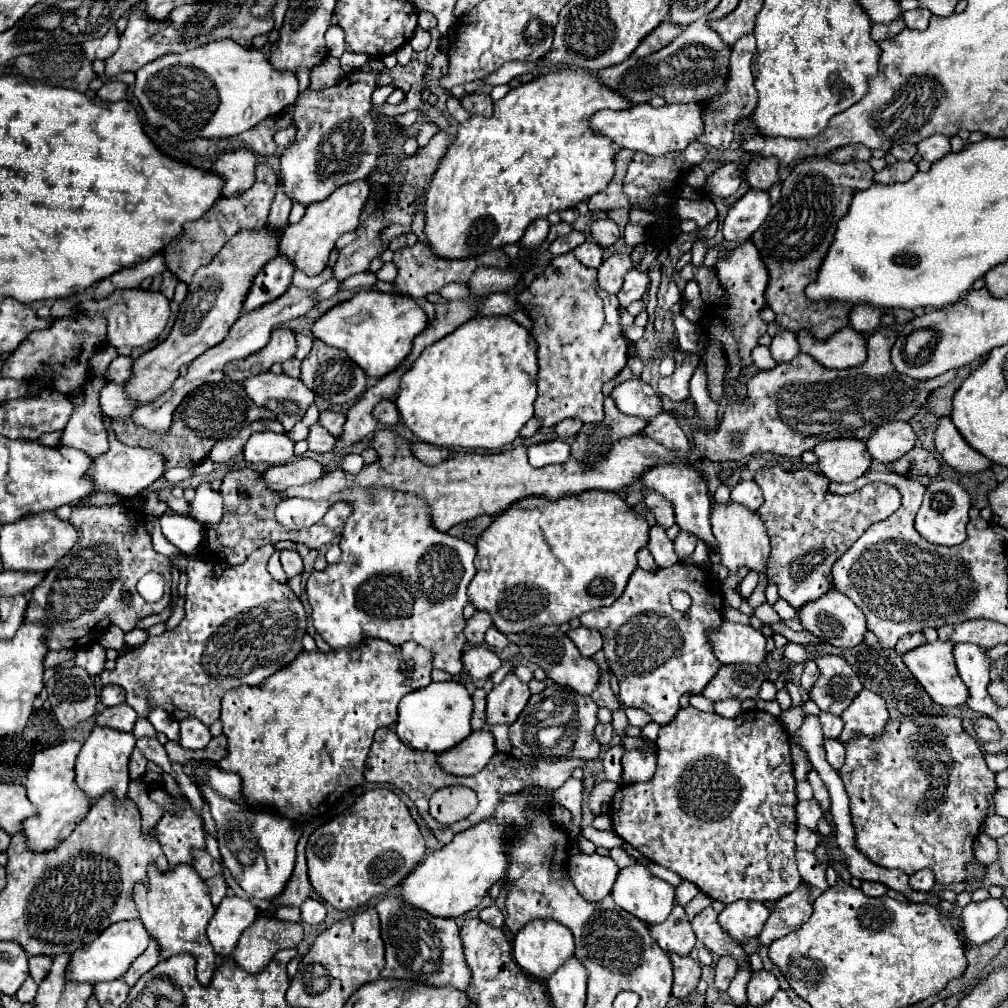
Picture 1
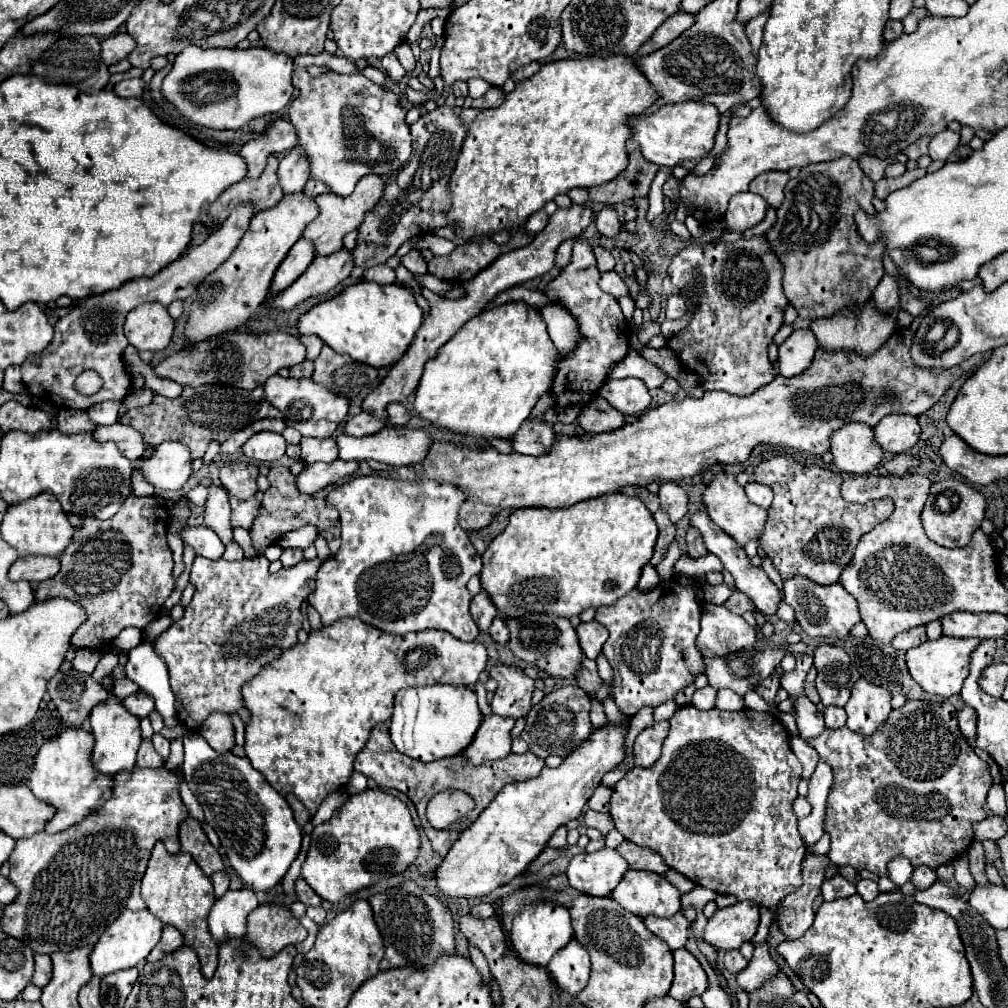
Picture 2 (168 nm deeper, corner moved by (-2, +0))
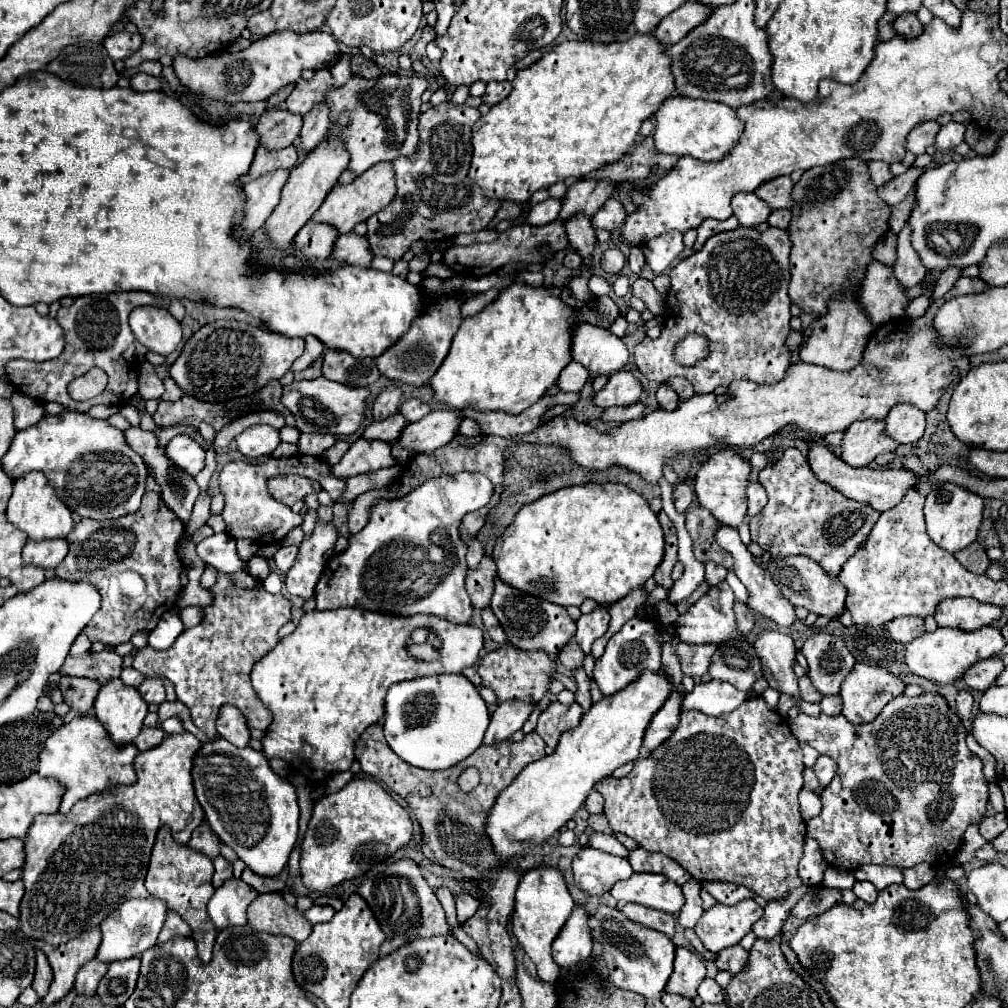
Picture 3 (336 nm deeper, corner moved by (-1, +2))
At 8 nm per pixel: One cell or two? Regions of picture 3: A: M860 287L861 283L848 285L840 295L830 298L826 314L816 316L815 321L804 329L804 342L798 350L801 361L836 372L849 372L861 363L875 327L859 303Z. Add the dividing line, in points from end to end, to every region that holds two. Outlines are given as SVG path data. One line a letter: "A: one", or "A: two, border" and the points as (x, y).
A: one

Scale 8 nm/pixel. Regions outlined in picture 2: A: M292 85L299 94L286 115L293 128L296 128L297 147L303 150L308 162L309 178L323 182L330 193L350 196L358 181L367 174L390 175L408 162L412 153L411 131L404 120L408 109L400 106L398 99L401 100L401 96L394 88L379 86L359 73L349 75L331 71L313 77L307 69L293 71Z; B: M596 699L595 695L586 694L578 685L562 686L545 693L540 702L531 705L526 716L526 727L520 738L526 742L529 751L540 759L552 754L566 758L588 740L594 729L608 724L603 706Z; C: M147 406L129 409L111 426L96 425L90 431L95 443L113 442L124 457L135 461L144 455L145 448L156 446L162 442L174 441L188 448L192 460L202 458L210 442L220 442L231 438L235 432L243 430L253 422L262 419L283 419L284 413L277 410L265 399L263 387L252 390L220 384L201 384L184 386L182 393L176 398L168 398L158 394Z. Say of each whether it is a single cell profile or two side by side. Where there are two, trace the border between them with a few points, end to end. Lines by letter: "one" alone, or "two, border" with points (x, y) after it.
A: one
B: two, border (591, 695), (589, 718), (590, 723), (595, 728)
C: two, border (118, 423), (131, 425), (141, 436), (145, 447)

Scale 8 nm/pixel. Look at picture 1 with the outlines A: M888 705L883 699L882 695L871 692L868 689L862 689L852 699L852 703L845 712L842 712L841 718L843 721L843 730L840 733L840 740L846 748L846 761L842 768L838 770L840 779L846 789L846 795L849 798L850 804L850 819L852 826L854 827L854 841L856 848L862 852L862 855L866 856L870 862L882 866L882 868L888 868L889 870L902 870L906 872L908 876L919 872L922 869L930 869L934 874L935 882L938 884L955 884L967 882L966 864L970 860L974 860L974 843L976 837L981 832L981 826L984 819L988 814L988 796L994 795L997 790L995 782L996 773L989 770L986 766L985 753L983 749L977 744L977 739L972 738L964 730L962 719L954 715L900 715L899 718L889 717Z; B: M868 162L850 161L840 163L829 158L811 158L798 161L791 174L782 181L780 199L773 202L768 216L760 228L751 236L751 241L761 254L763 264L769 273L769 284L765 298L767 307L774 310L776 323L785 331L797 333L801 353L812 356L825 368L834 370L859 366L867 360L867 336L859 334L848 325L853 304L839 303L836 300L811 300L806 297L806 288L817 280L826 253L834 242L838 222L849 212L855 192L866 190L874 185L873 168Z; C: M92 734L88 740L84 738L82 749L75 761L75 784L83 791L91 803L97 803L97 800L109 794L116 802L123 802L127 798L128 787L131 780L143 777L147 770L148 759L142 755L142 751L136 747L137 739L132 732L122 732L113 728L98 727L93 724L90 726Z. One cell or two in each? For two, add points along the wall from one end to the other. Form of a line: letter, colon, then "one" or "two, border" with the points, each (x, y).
A: two, border (889, 717), (885, 721), (883, 730), (876, 737), (857, 735), (842, 742)
B: two, border (847, 324), (825, 339), (816, 338), (804, 329), (797, 333)
C: two, border (135, 746), (131, 751), (128, 761), (128, 778), (130, 780)

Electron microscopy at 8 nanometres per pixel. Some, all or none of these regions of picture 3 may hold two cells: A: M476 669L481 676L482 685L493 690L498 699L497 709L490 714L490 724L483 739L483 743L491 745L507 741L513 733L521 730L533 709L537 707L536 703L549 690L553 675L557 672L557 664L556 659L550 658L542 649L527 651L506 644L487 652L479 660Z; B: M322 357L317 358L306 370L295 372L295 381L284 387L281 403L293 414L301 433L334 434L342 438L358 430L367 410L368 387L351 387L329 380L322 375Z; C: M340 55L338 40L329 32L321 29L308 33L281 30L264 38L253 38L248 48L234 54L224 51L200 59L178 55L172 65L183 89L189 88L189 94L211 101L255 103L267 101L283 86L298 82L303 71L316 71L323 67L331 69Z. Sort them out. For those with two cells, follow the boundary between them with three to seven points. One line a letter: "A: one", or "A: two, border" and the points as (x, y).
A: two, border (498, 703), (507, 701), (510, 698), (533, 701), (535, 703)
B: two, border (322, 375), (308, 379), (295, 381)
C: one

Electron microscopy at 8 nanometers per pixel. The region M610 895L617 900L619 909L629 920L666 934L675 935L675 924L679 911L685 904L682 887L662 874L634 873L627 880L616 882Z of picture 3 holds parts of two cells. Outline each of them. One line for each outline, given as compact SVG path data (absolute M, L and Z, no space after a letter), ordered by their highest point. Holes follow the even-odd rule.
M634 873L627 880L616 882L610 895L618 905L641 904L678 916L685 904L682 887L662 874Z
M636 903L622 904L619 906L619 909L621 909L621 912L633 922L659 931L662 934L666 934L669 938L672 938L673 935L675 935L675 924L677 922L676 915L668 914L661 910L647 908Z

